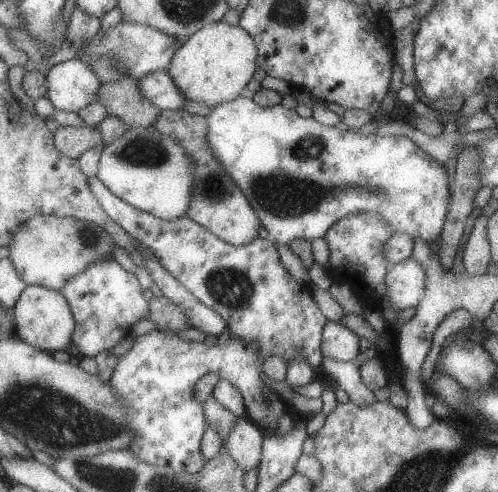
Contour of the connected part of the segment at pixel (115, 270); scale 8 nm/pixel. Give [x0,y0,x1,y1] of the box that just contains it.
[61,257,149,357]

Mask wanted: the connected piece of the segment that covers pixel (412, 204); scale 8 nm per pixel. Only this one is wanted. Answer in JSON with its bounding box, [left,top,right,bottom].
[207,94,451,245]

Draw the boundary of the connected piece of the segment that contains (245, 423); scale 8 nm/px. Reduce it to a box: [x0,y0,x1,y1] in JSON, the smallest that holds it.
[223,416,265,472]

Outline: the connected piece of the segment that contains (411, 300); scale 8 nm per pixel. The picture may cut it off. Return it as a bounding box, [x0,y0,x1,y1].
[385,258,425,311]

